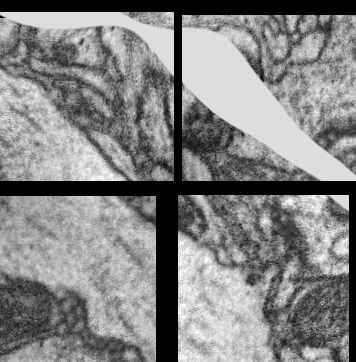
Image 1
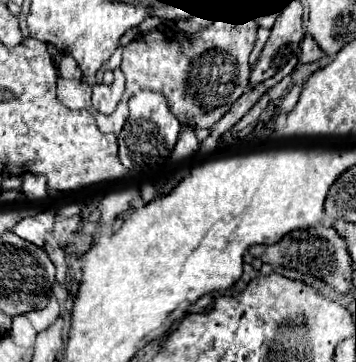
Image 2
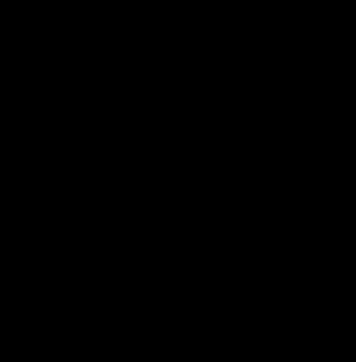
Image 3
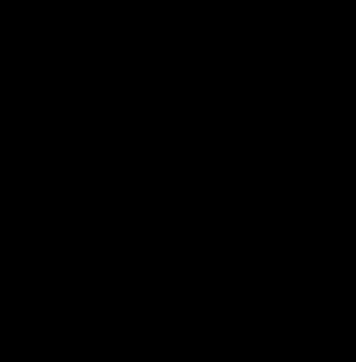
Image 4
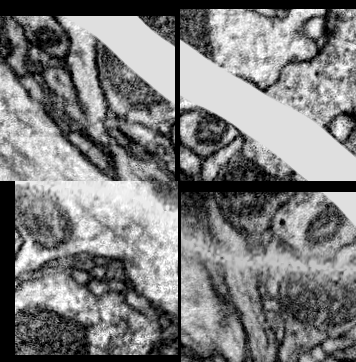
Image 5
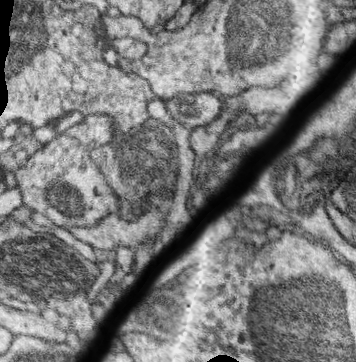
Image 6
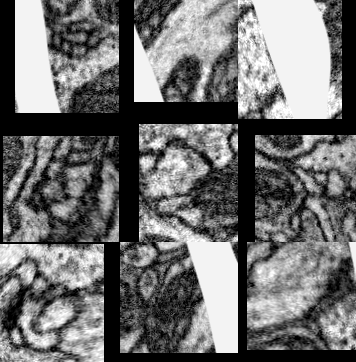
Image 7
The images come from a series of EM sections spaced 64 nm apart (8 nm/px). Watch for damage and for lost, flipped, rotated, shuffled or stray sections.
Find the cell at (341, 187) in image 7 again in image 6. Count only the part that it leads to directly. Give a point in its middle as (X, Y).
(125, 255)

